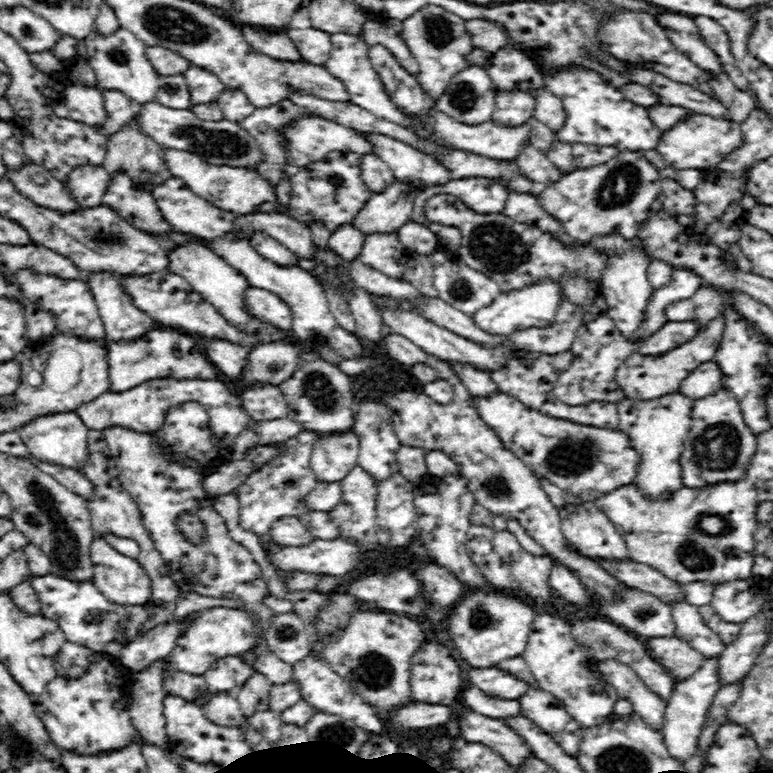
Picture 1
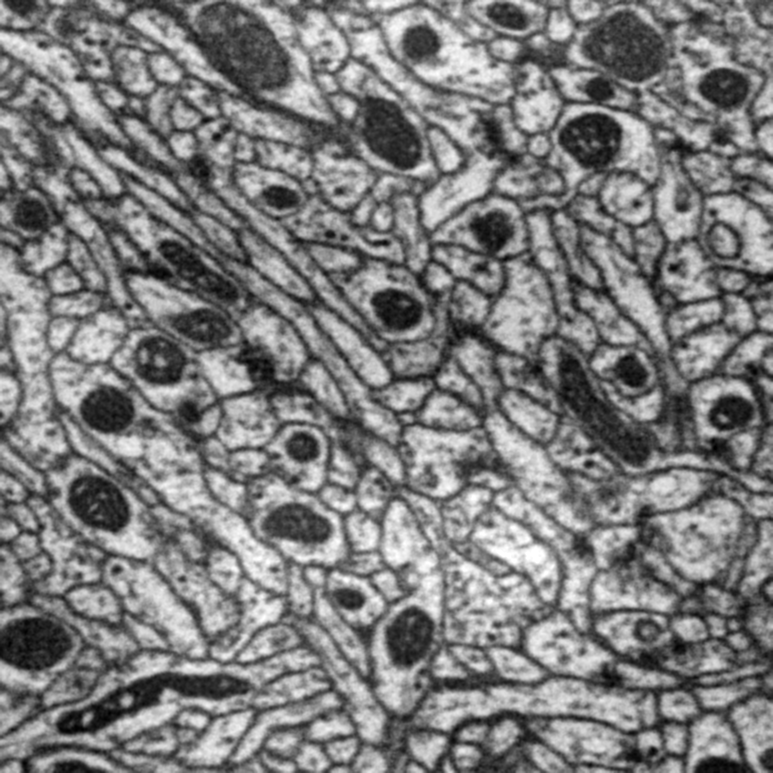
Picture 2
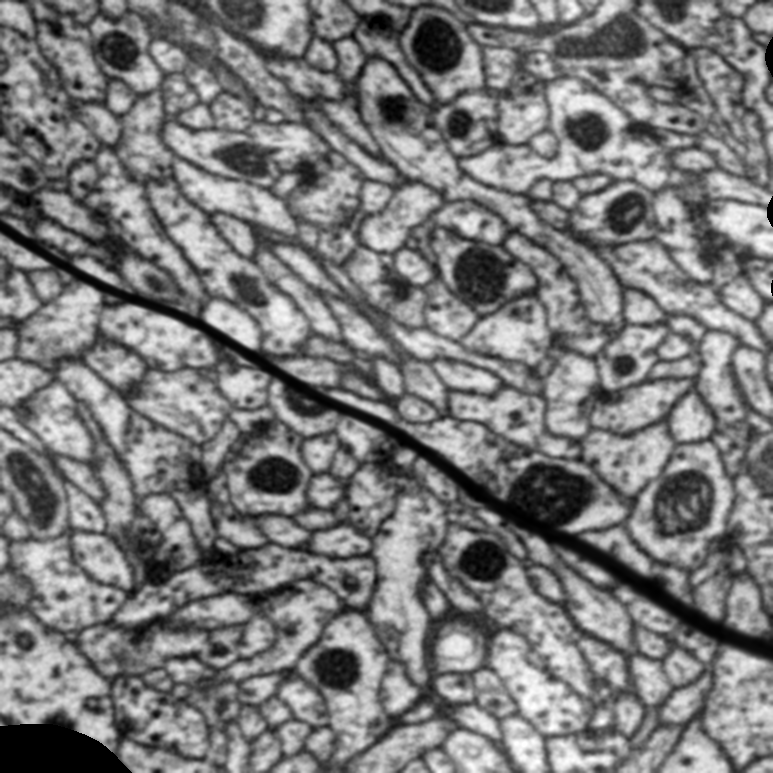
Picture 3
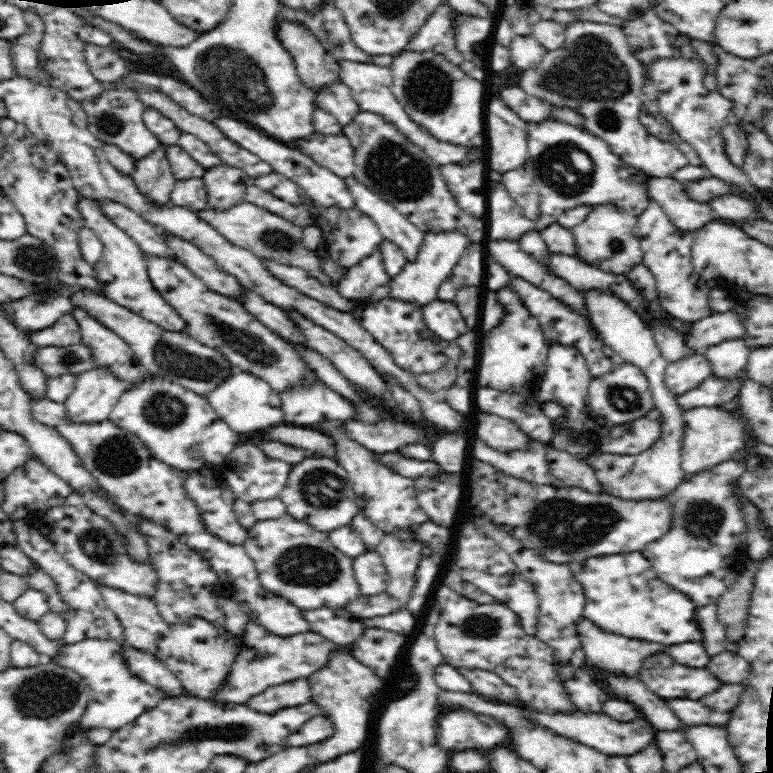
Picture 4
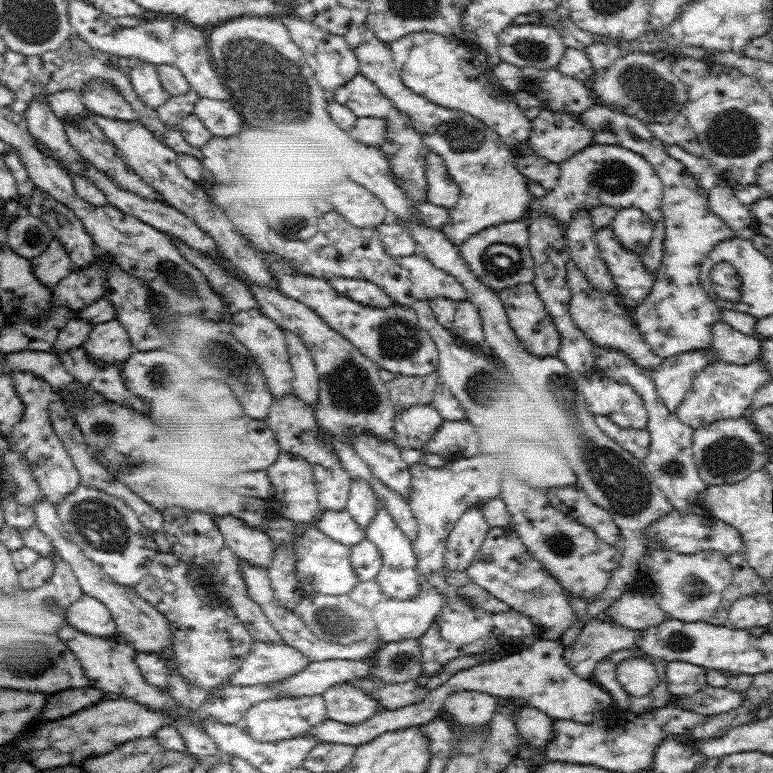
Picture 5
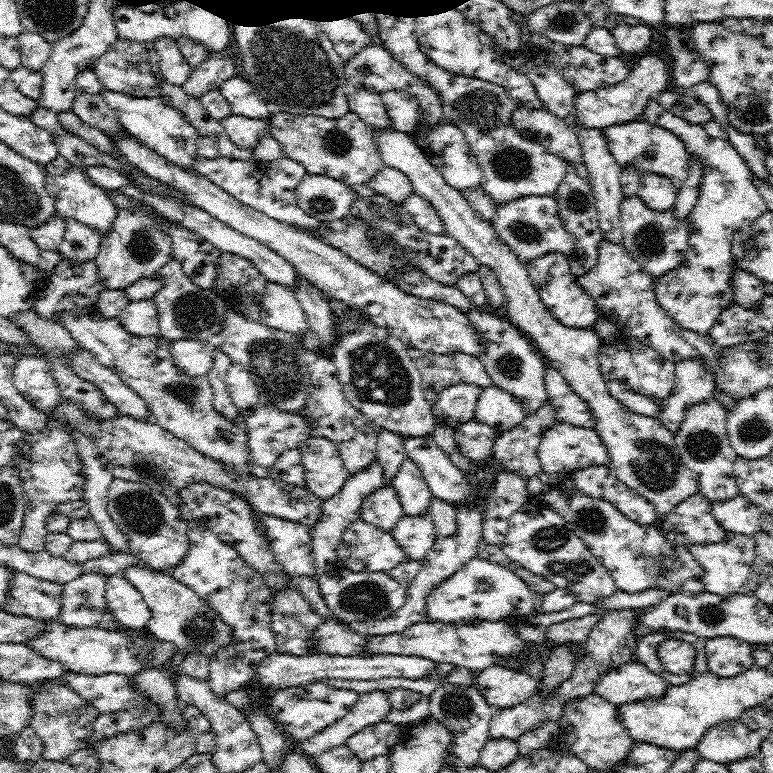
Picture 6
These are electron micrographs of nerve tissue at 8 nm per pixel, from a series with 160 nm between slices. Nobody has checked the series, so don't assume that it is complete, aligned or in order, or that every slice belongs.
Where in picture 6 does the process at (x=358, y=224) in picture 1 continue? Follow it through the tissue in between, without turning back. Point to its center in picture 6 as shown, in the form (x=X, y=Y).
(x=513, y=166)

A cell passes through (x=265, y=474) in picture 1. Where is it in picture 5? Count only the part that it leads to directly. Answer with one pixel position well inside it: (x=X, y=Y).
(x=324, y=566)

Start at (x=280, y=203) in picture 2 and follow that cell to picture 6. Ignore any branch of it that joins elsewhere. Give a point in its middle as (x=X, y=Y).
(x=327, y=199)

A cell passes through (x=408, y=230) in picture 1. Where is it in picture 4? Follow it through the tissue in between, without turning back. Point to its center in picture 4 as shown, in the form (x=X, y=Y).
(x=443, y=317)

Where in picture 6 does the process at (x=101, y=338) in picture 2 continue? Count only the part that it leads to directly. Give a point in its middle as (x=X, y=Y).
(x=141, y=318)

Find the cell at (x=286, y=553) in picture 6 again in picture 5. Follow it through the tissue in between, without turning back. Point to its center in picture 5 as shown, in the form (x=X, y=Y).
(x=250, y=546)

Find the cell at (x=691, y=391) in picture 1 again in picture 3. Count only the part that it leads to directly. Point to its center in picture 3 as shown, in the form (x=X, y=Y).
(x=689, y=420)

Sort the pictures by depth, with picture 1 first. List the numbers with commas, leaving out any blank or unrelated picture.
1, 3, 4, 2, 5, 6

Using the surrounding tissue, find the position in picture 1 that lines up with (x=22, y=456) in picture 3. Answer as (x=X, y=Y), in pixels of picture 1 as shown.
(x=45, y=486)

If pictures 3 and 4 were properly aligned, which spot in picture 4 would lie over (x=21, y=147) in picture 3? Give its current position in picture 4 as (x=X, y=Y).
(x=20, y=231)

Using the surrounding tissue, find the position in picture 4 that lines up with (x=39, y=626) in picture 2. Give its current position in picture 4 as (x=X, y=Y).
(x=61, y=677)

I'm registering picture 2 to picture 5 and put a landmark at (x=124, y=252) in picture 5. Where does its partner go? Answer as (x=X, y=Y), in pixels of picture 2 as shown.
(x=124, y=232)

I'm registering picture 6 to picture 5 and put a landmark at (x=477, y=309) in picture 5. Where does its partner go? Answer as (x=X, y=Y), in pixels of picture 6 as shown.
(x=500, y=287)

